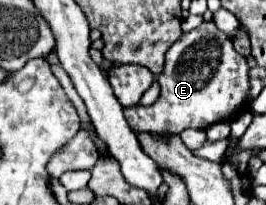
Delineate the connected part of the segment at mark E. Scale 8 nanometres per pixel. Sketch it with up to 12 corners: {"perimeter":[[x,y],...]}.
{"perimeter":[[214,22],[166,52],[152,106],[138,134],[206,130],[240,112],[246,58]]}

